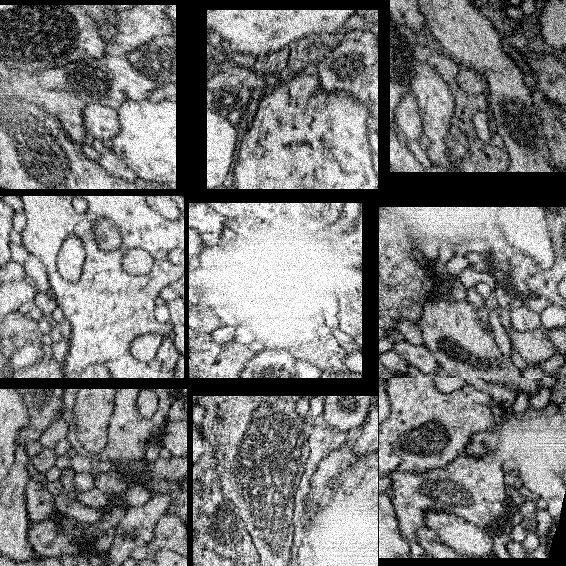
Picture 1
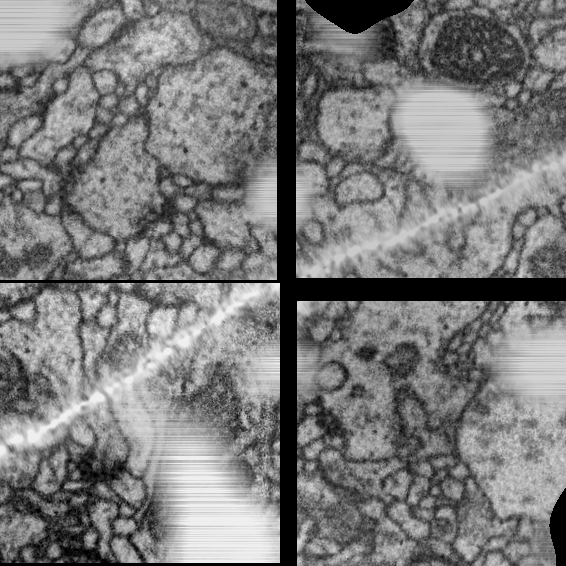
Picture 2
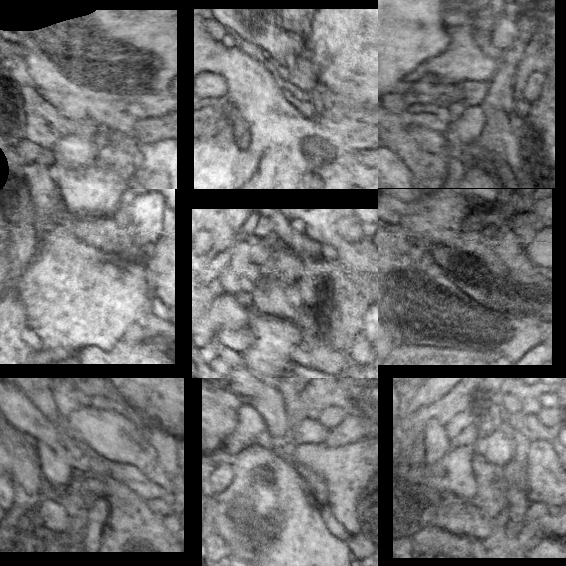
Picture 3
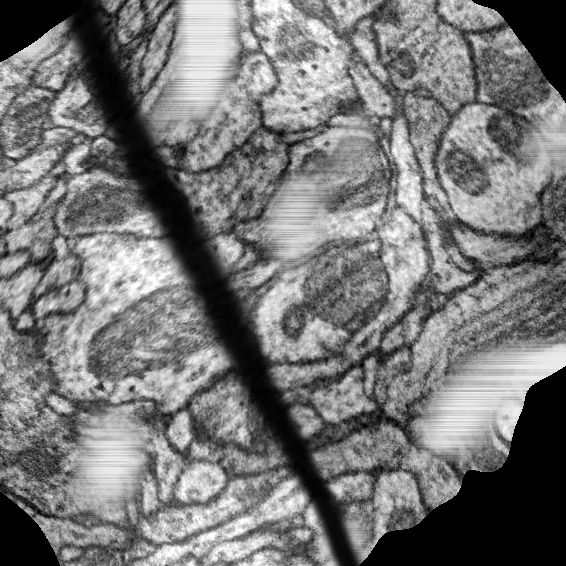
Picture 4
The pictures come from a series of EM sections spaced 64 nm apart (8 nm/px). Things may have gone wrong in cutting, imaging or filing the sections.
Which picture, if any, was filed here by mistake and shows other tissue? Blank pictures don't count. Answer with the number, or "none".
4

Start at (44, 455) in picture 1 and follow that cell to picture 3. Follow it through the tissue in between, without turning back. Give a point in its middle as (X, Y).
(430, 88)

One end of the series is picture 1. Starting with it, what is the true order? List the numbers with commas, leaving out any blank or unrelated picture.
1, 2, 3

